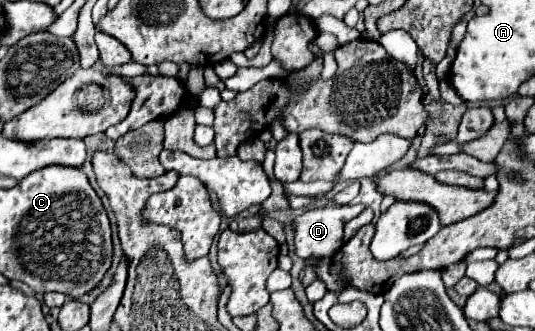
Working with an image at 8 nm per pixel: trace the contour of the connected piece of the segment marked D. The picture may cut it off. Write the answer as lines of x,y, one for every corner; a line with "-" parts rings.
326,206
308,210
294,220
296,256
332,256
342,246
344,224
356,218
366,206

